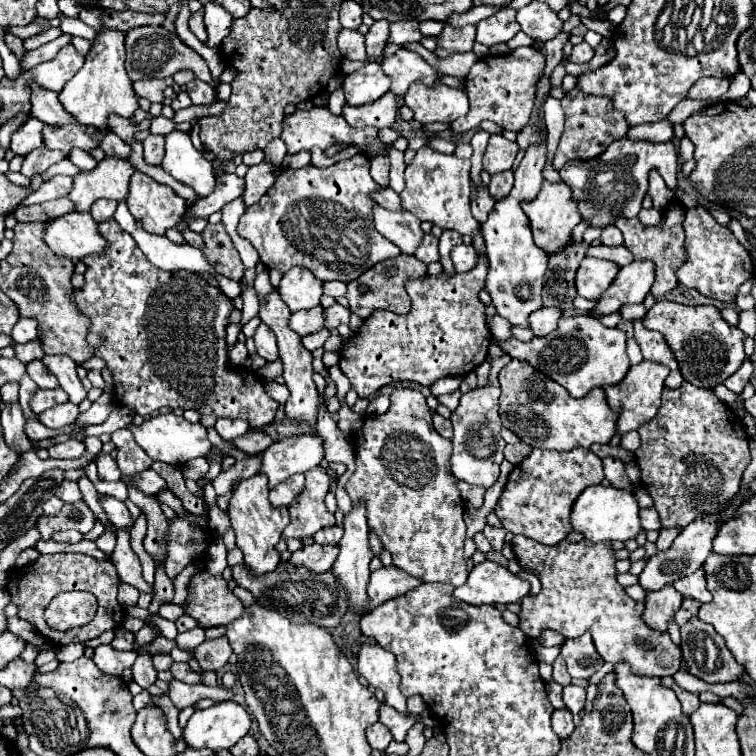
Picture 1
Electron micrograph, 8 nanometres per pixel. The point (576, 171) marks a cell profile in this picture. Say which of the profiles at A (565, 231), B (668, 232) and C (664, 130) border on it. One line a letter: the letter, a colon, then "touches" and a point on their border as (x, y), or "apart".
A: touches (574, 198)
B: touches (624, 216)
C: touches (647, 140)

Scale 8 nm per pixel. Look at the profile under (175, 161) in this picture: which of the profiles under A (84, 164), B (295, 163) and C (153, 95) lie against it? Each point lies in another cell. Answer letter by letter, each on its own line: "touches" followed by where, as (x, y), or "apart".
A: apart
B: apart
C: apart

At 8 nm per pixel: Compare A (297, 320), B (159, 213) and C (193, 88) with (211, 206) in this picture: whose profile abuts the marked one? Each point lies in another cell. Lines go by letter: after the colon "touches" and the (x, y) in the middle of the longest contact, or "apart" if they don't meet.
A: apart
B: touches (182, 216)
C: apart

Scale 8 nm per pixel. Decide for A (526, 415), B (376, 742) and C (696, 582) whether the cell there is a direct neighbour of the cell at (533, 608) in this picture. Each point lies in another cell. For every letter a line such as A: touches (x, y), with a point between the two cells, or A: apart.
A: apart
B: apart
C: apart

